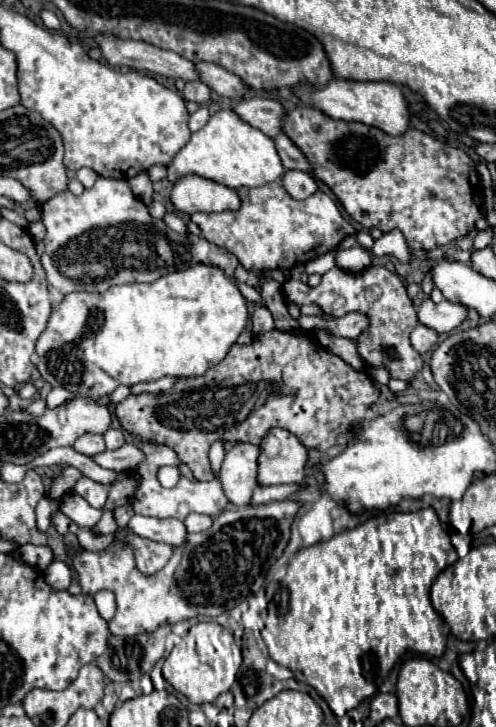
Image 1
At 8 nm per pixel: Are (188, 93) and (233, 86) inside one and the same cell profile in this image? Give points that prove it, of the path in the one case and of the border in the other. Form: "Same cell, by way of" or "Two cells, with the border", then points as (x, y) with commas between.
Two cells, with the border (198, 80), (205, 83), (205, 85), (207, 85), (209, 89), (212, 89), (214, 95)

